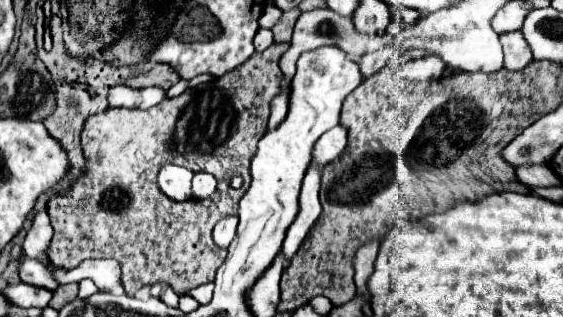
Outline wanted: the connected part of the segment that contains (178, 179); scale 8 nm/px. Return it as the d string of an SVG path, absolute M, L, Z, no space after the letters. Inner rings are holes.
M164 165L158 175L158 185L164 195L176 201L192 199L192 177L194 173L190 169L178 167L178 165Z

